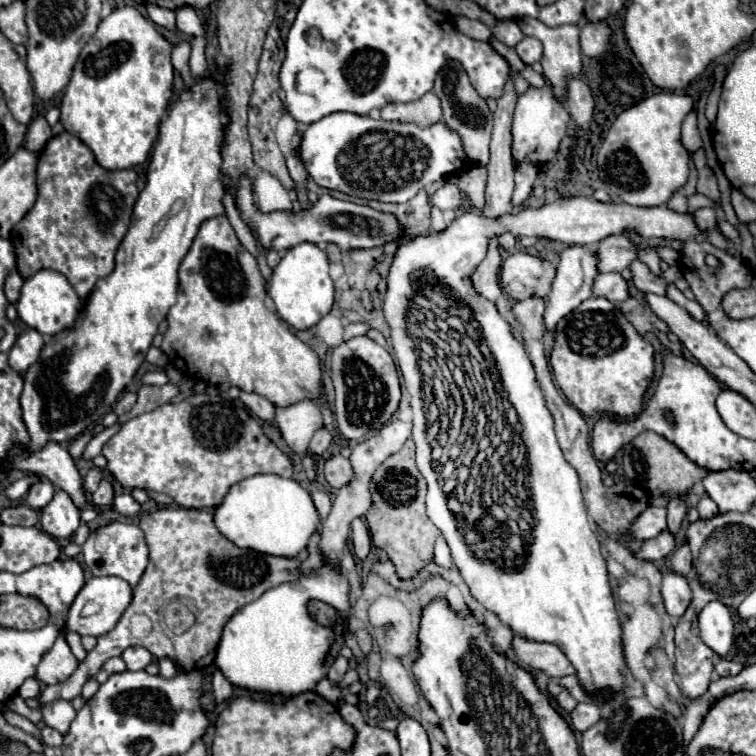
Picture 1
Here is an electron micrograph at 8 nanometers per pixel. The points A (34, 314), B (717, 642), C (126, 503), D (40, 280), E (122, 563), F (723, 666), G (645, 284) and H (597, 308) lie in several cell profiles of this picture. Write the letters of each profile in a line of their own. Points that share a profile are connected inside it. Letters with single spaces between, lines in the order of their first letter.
A D
B
C
E
F
G
H

